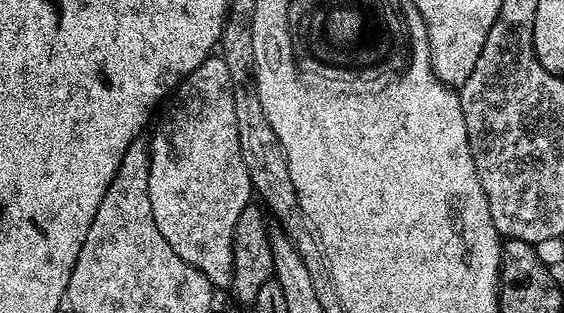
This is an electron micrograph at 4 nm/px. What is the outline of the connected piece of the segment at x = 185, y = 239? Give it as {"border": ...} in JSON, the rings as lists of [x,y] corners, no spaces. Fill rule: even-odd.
{"border":[[[222,56],[207,58],[192,74],[187,75],[175,87],[169,98],[171,107],[164,112],[163,123],[160,124],[159,131],[155,134],[155,139],[150,139],[149,142],[151,152],[151,163],[149,164],[149,200],[153,208],[153,220],[157,220],[157,228],[161,232],[161,236],[165,236],[169,248],[173,248],[173,252],[177,252],[177,256],[181,256],[181,260],[185,260],[193,268],[197,268],[203,273],[211,282],[212,287],[215,288],[219,288],[219,286],[227,288],[231,285],[231,273],[233,272],[233,232],[237,228],[237,220],[240,218],[241,212],[245,212],[245,208],[253,198],[251,177],[245,168],[245,160],[241,160],[241,140],[237,132],[237,104],[233,104],[234,87],[233,80],[229,76],[229,64],[225,64]]]}

